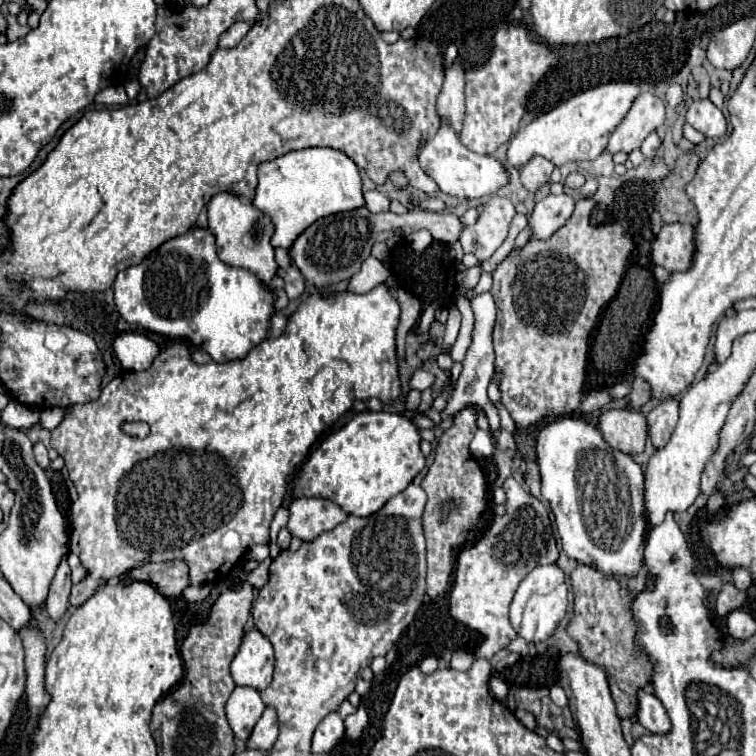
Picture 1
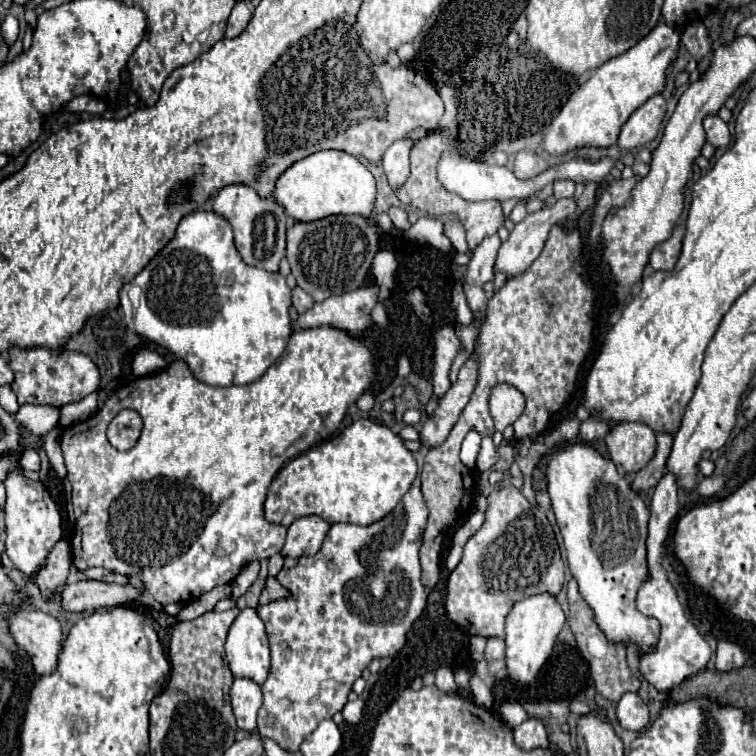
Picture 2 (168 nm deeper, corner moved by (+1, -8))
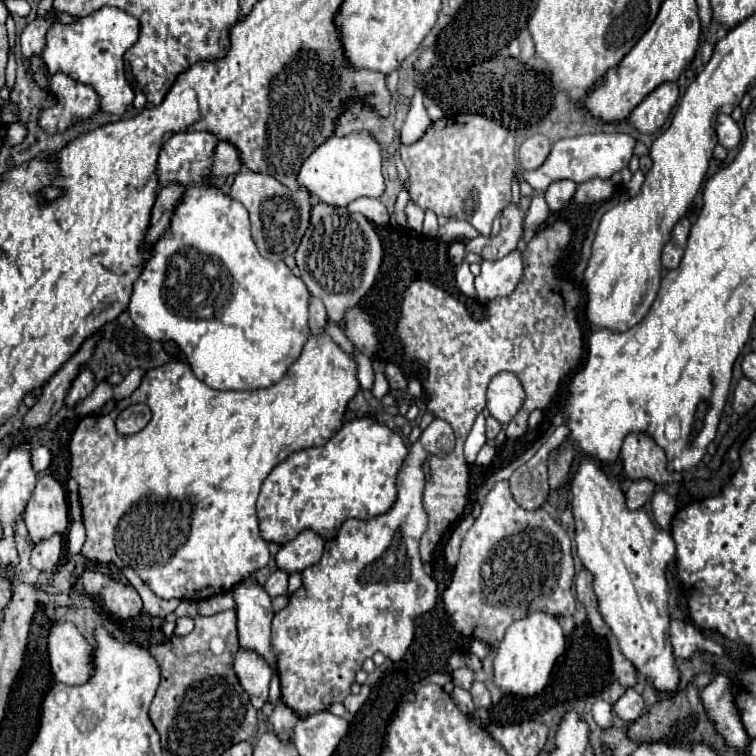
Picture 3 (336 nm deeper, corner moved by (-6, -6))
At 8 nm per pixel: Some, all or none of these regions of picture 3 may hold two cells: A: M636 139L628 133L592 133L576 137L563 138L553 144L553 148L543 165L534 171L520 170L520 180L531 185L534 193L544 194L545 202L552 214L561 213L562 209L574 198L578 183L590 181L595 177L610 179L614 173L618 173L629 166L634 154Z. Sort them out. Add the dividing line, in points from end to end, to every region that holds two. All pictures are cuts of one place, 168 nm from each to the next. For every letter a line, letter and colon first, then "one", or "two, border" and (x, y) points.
A: two, border (576, 184), (572, 180), (562, 178), (555, 180), (544, 193)

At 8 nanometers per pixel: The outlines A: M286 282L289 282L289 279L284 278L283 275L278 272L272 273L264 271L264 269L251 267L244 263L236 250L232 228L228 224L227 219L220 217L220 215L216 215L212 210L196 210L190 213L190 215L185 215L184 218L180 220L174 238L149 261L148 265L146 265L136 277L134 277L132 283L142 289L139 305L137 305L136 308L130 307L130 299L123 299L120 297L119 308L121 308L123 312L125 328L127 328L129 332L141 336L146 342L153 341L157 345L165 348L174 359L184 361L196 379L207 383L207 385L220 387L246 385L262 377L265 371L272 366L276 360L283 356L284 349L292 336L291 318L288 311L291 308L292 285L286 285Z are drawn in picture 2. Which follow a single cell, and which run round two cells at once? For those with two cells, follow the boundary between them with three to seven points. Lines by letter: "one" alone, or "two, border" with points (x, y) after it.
A: one

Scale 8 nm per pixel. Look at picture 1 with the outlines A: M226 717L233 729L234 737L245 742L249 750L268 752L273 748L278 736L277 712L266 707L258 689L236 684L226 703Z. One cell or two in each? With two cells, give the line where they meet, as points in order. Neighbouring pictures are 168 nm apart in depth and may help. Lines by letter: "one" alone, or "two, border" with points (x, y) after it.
A: two, border (266, 707), (252, 726), (245, 742)

